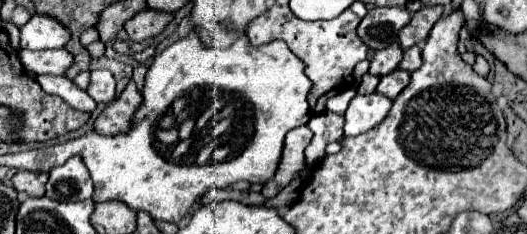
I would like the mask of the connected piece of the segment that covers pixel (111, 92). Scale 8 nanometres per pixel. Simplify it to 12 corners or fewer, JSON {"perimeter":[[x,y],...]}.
{"perimeter":[[91,71],[87,93],[97,103],[115,99],[115,79]]}

